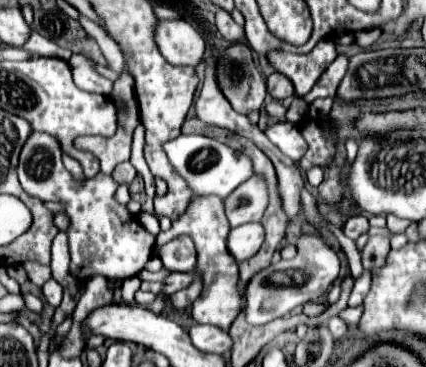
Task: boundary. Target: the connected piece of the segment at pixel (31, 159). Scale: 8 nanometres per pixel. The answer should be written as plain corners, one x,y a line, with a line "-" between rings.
31,132
21,150
17,172
21,186
29,196
43,202
65,204
65,214
69,218
65,230
71,252
69,272
77,282
81,282
79,286
93,276
103,276
109,282
123,282
145,268
155,248
155,236
143,228
139,218
131,214
125,204
115,200
119,184
111,174
99,172
95,178
77,180
61,162
59,142
45,132

